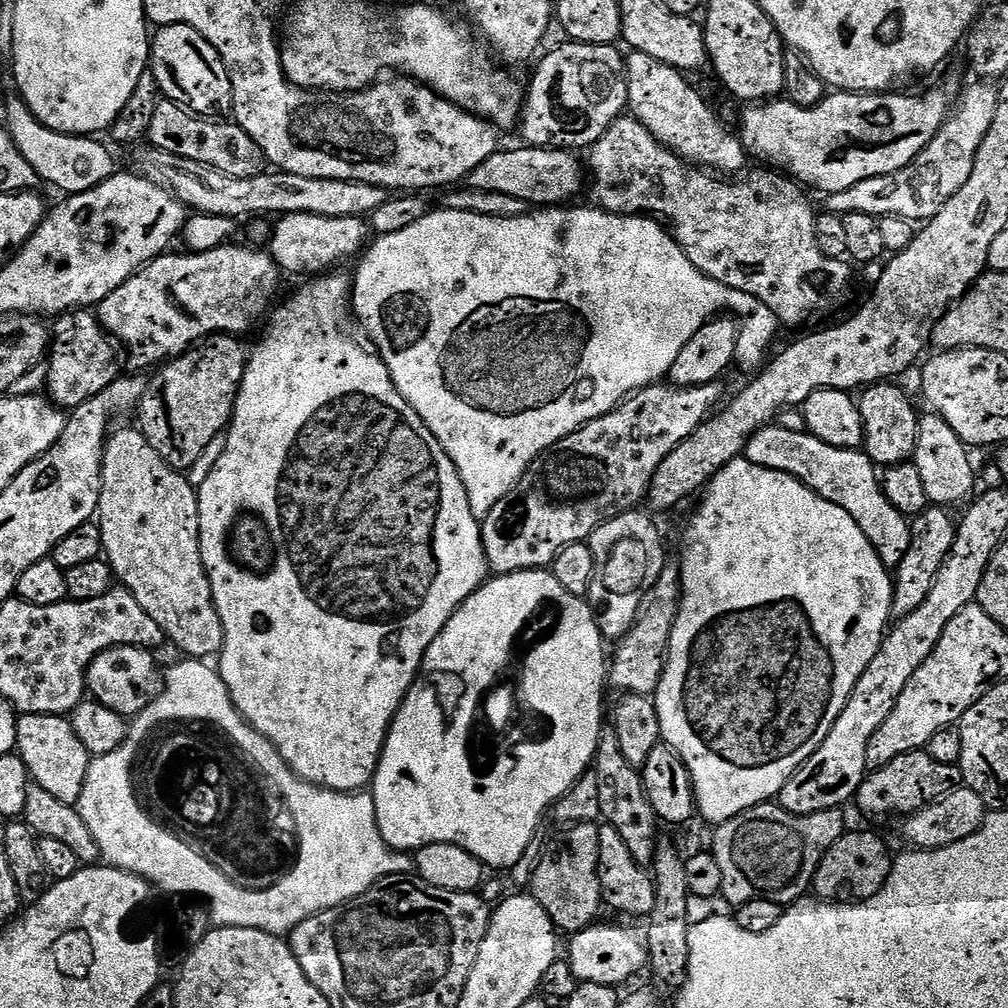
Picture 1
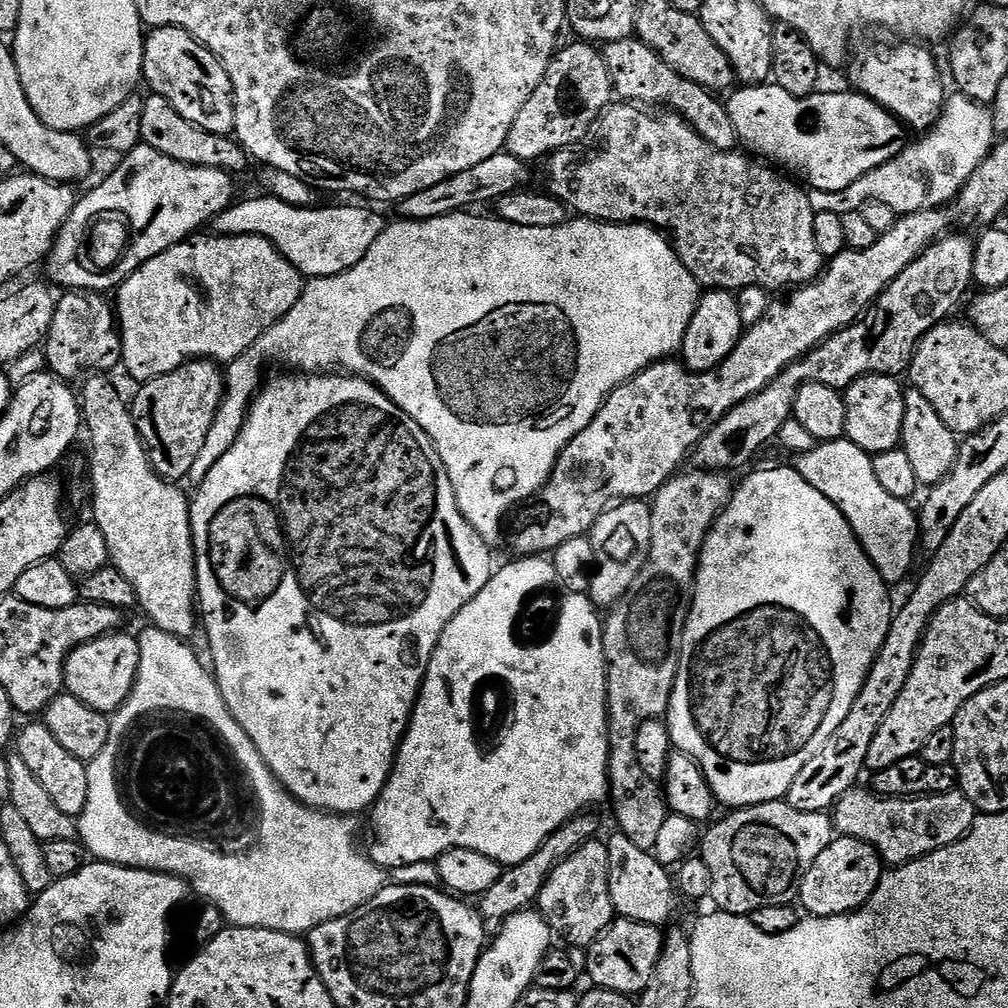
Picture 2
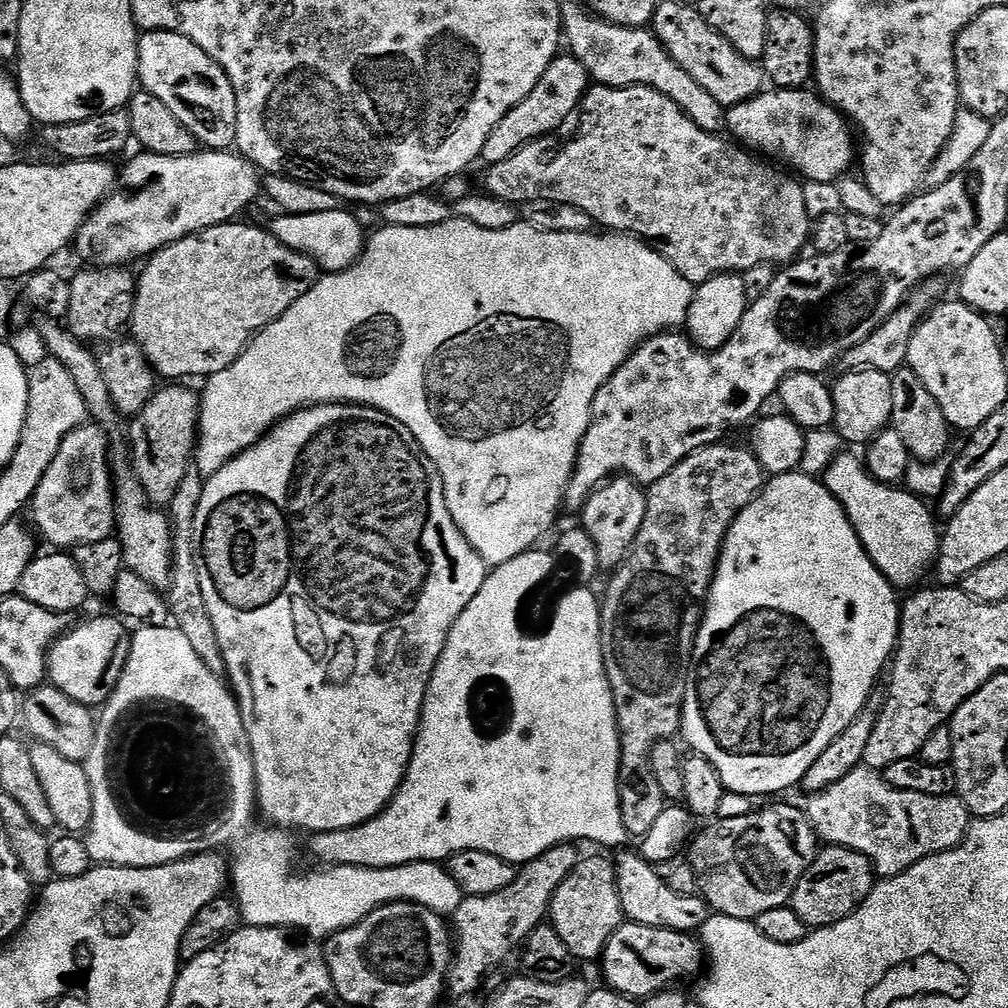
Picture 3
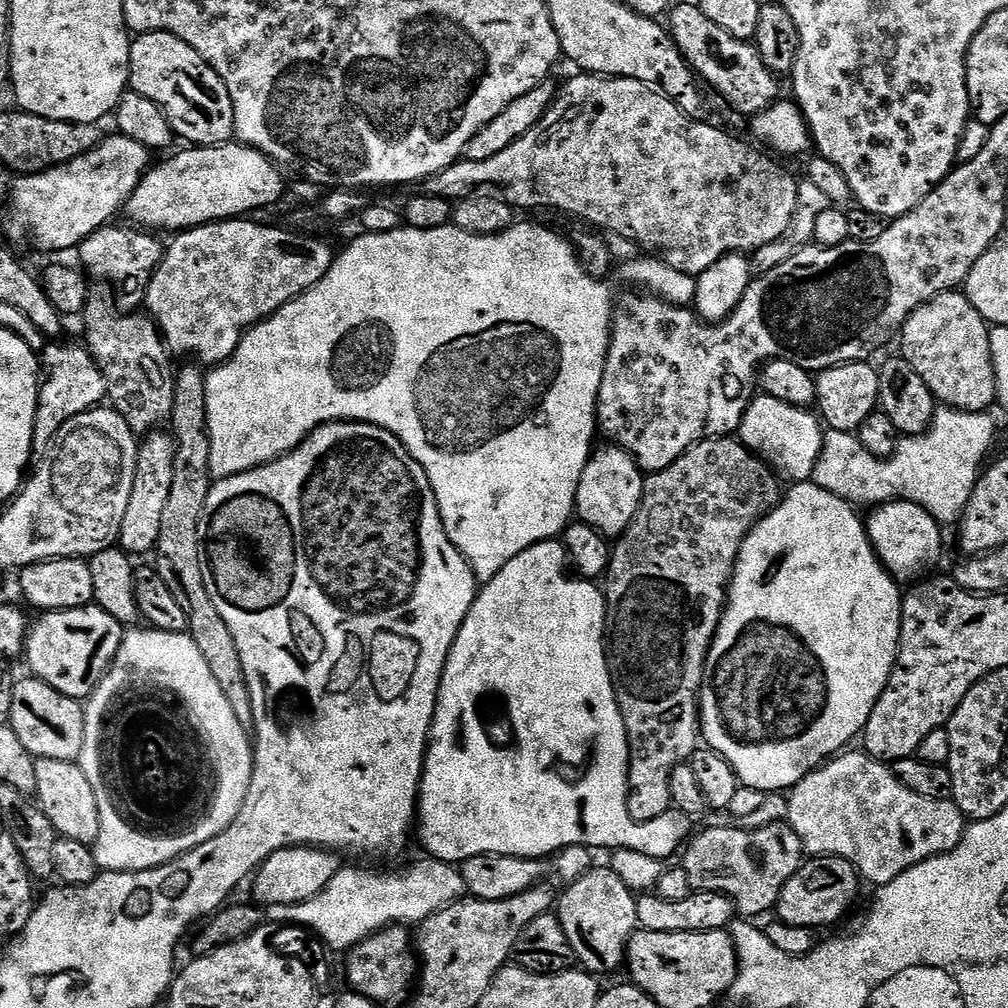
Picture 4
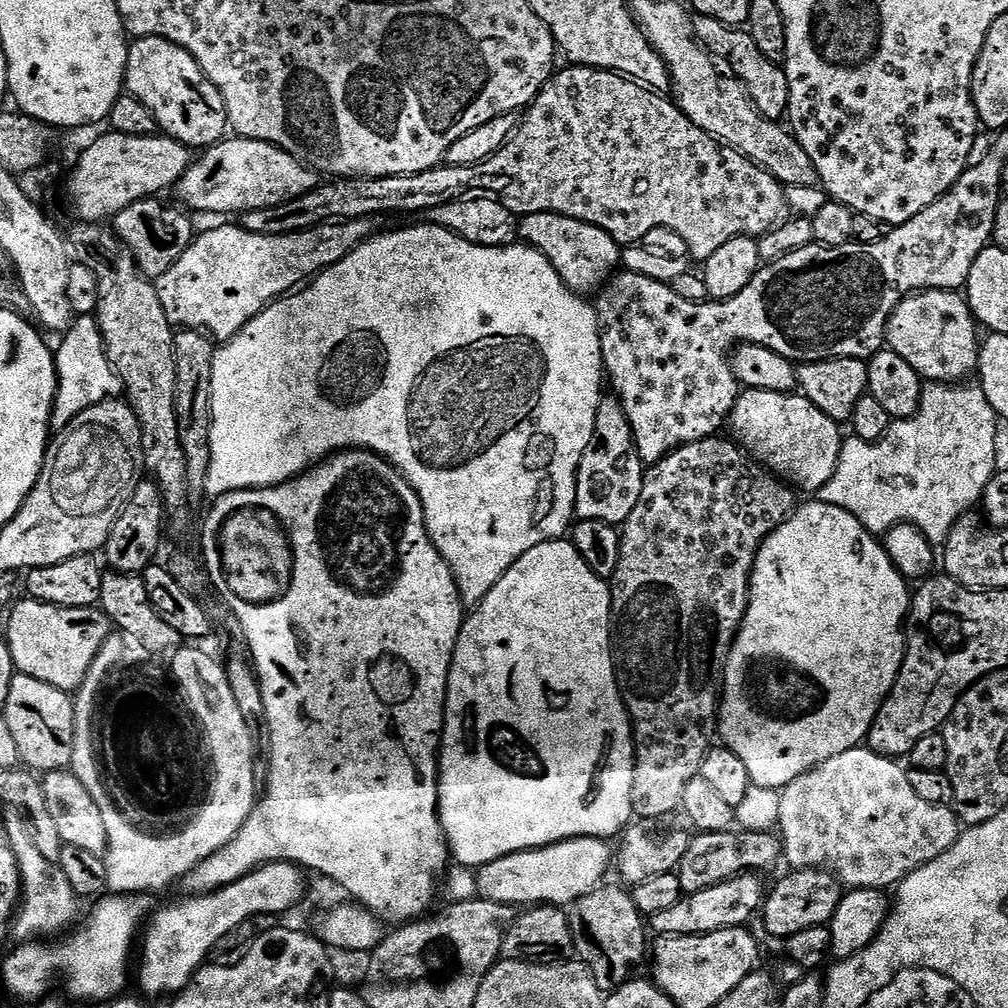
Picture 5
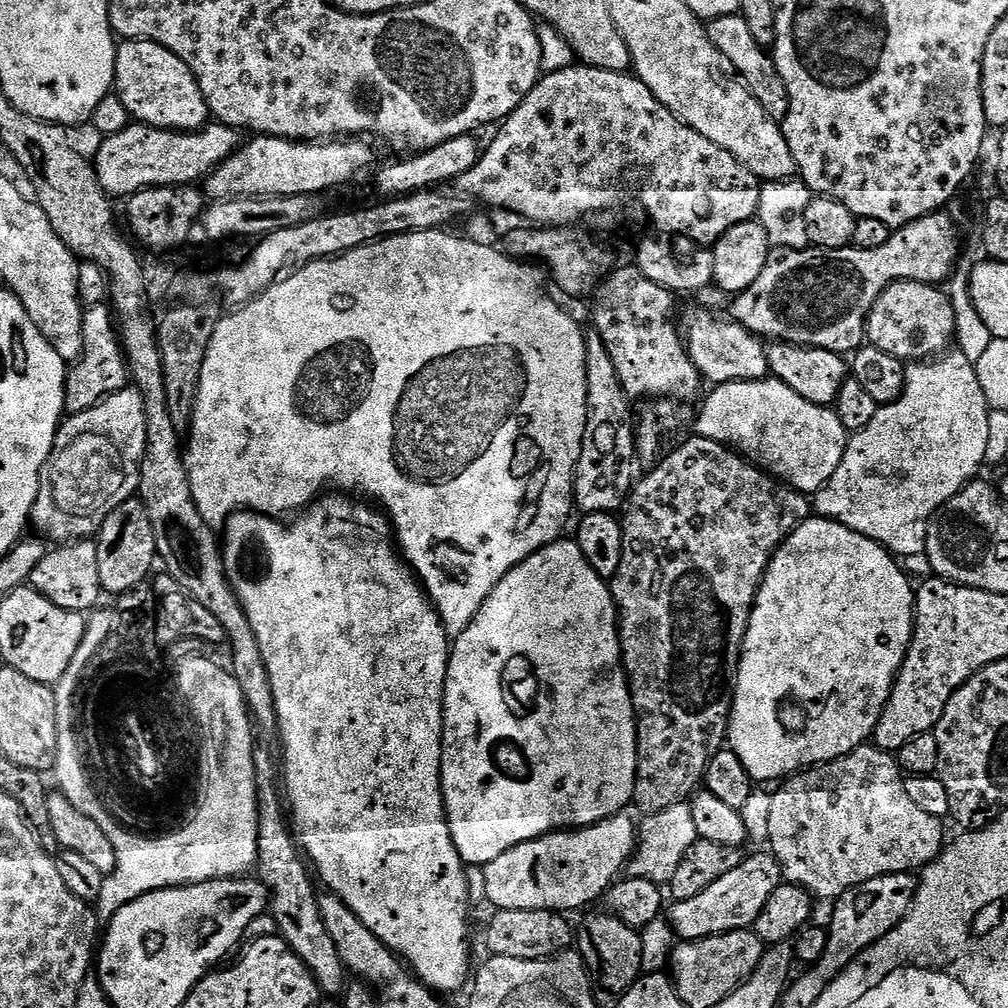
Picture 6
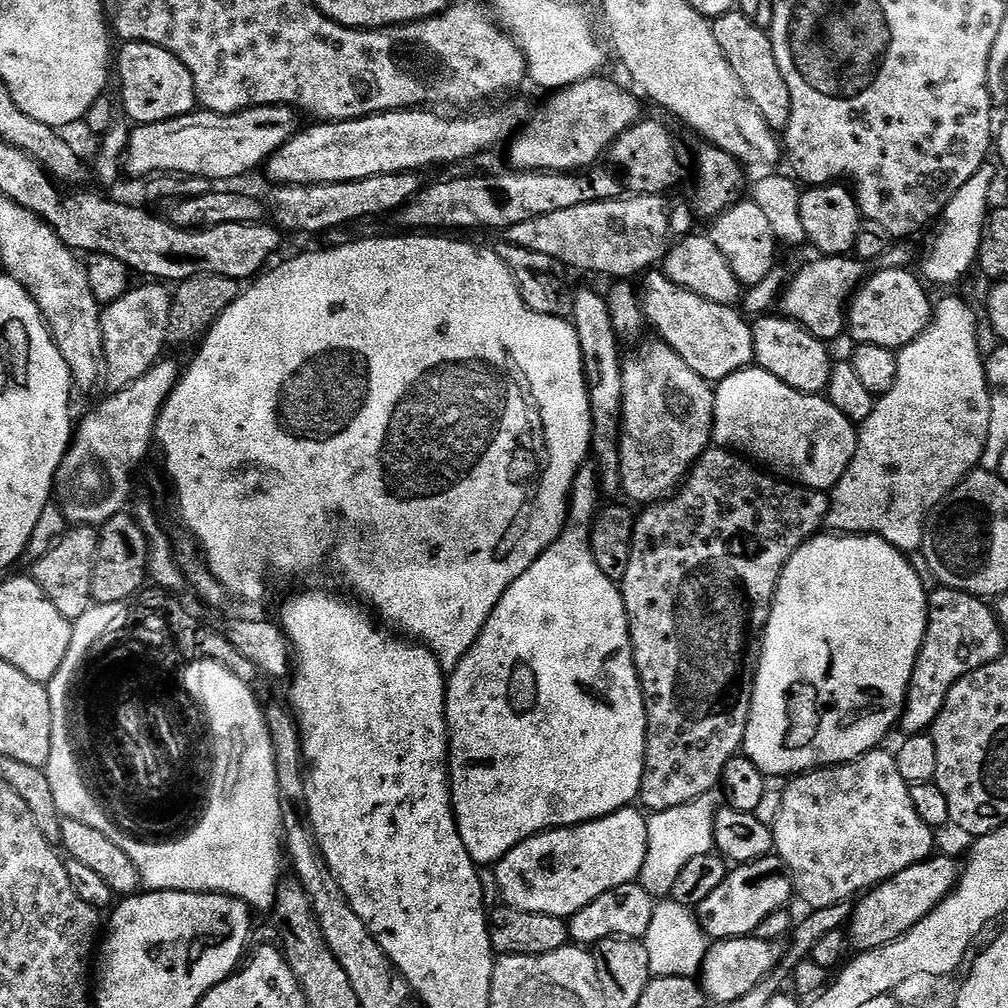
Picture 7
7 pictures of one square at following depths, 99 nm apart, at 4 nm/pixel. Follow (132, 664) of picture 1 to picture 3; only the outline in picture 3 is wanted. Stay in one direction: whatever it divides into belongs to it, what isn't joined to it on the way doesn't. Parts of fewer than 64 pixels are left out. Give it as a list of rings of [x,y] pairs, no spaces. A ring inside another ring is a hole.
[[[96,616],[77,628],[75,625],[53,644],[52,651],[48,653],[51,687],[62,690],[62,694],[74,698],[74,702],[91,709],[104,705],[111,698],[130,654],[132,638],[129,625],[112,616]]]

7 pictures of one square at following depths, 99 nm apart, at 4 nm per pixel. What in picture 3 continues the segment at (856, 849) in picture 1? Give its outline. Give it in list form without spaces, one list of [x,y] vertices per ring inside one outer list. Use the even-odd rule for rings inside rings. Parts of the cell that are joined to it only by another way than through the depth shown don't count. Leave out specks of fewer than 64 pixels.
[[[824,846],[817,851],[810,870],[802,874],[790,906],[809,929],[825,928],[834,922],[842,922],[855,912],[872,892],[875,883],[875,868],[865,855],[849,848]]]

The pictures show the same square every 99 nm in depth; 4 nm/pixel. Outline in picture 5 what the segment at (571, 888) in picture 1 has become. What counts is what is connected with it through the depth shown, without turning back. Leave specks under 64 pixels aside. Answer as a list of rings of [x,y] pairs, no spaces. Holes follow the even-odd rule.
[[[601,886],[596,888],[590,894],[586,894],[577,900],[571,911],[568,912],[568,921],[570,922],[570,934],[574,934],[574,946],[576,947],[576,956],[578,957],[579,963],[585,964],[588,968],[588,972],[594,978],[596,985],[600,987],[601,992],[607,994],[613,992],[616,988],[621,988],[624,983],[626,983],[630,977],[633,975],[632,968],[636,968],[640,963],[645,963],[646,960],[646,944],[644,948],[644,928],[646,932],[646,920],[645,917],[641,916],[640,912],[634,906],[631,895],[623,887],[617,886],[618,888],[607,888],[607,886]]]

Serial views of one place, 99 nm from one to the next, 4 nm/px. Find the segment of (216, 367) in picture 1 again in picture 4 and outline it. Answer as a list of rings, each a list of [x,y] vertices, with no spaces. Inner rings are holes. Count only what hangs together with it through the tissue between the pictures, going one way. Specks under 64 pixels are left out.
[[[157,430],[145,435],[139,441],[139,446],[134,490],[130,490],[130,502],[126,505],[126,518],[122,518],[118,541],[119,547],[136,558],[143,552],[151,553],[158,542],[158,530],[162,530],[162,513],[166,510],[170,486],[174,483],[176,441],[167,431]]]

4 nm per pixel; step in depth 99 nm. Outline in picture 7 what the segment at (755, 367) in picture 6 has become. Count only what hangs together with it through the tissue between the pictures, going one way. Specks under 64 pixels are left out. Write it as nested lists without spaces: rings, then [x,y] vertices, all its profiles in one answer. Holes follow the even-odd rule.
[[[660,270],[649,271],[643,280],[644,289],[641,287],[638,295],[647,327],[656,328],[657,337],[672,347],[694,374],[719,382],[753,363],[752,327],[733,305],[708,301],[680,288]]]

